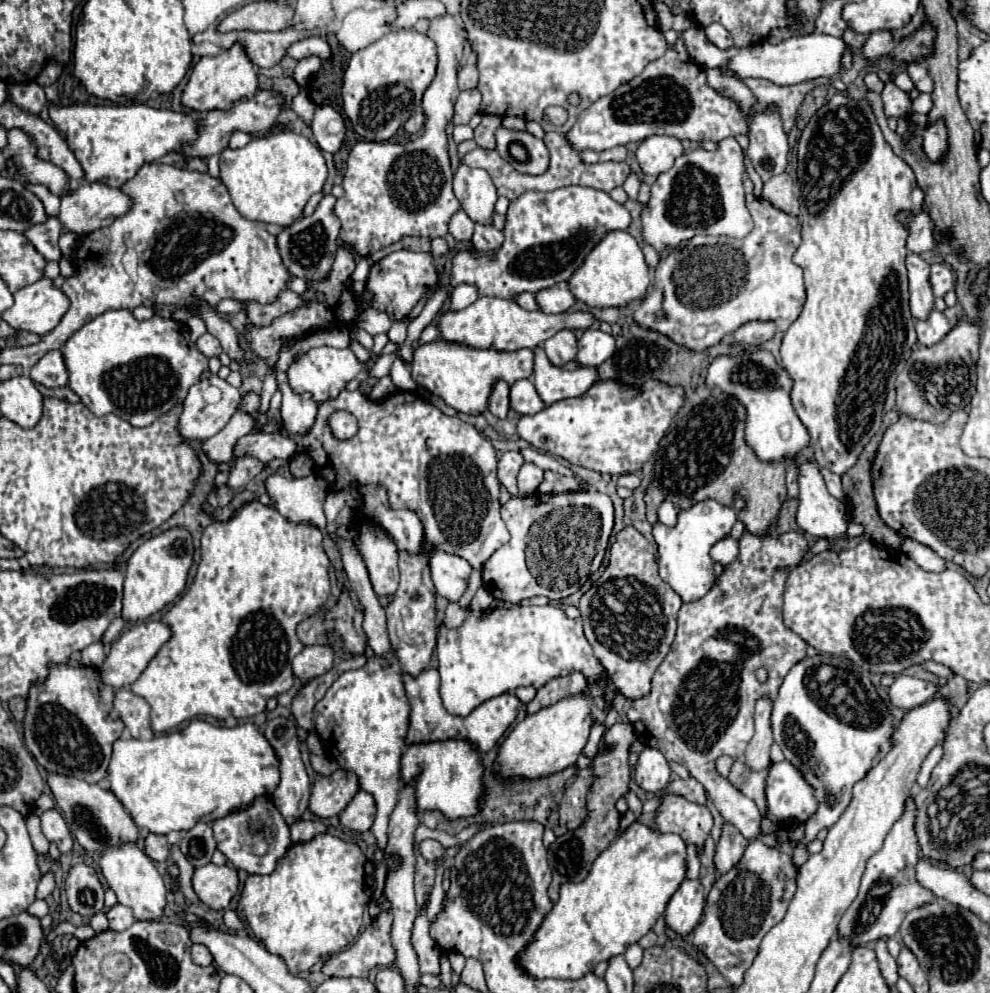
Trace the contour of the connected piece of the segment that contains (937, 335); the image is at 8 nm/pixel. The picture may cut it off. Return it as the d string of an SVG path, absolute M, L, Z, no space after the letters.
M933 308L927 320L915 320L915 330L917 330L919 342L925 346L931 346L933 342L939 342L951 330L951 324L939 310Z

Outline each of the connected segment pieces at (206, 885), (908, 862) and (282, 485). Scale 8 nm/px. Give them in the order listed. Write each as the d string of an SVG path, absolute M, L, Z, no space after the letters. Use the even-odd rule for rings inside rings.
M205 864L201 868L195 868L193 888L203 904L207 904L213 910L223 910L237 894L239 888L237 870L227 864L225 866Z
M907 800L907 808L901 820L891 828L885 846L867 862L859 894L845 910L837 928L837 934L849 938L853 946L865 946L869 940L895 936L903 918L911 910L927 906L935 900L935 894L915 880L919 850L917 850L917 836L913 830L913 818L915 818L915 802Z
M273 474L265 482L267 494L271 498L271 506L289 522L317 526L319 530L325 528L325 496L329 486L323 478L315 474L307 478L283 478Z

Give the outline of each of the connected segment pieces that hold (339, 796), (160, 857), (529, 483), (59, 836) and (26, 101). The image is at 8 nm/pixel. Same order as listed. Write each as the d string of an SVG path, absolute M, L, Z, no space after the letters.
M337 770L333 776L321 776L311 790L309 808L319 818L331 818L345 810L345 806L359 792L359 780L353 772Z
M147 834L145 838L145 854L155 862L165 862L169 854L169 844L165 836L159 834Z
M525 464L521 466L517 476L517 488L521 494L533 494L537 492L541 480L543 480L543 470L537 468L535 464Z
M55 808L45 810L45 812L41 814L41 826L43 826L43 834L47 836L47 840L55 842L61 854L71 852L71 846L73 846L71 832L69 832L63 816L61 816Z
M27 82L27 84L11 84L7 86L9 98L15 106L29 114L39 114L45 106L45 92L37 82Z

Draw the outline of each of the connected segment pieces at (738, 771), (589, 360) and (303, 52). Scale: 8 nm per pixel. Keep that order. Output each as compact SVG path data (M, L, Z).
M735 760L731 774L727 776L733 782L733 786L737 786L737 790L741 790L747 798L751 798L757 804L761 814L767 812L767 806L765 806L765 774L767 774L767 770L763 770L763 772L745 770L745 762Z
M587 328L579 338L579 352L575 360L581 366L599 366L613 356L613 350L615 338L611 334L601 332L599 328Z
M313 36L313 38L305 38L301 42L295 42L287 50L287 56L295 58L295 60L301 60L301 58L307 58L307 56L319 56L321 60L329 60L331 58L331 46L327 44L325 38Z

